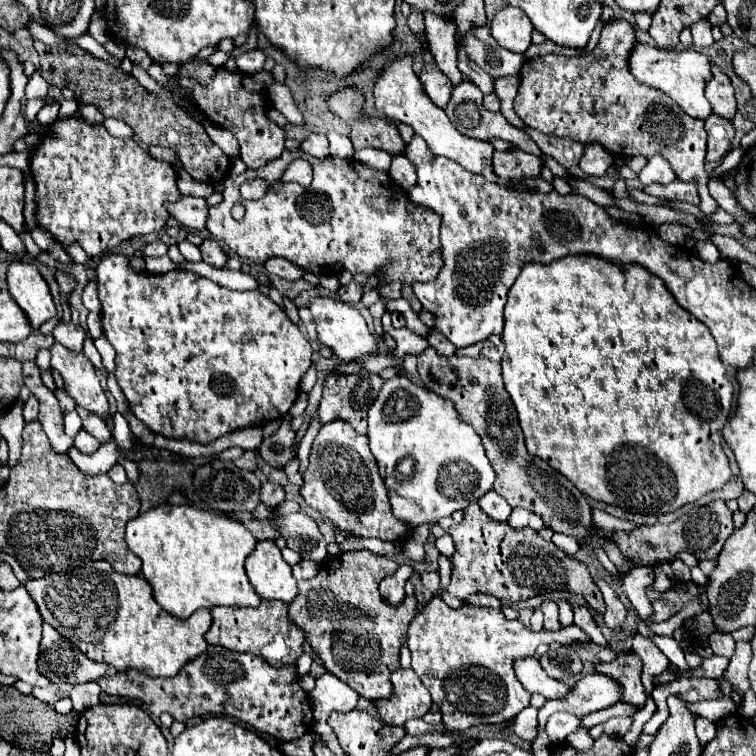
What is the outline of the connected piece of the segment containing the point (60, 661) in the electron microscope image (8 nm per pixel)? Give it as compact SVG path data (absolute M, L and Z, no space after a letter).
M49 624L43 626L39 672L51 682L95 682L107 672L107 664L93 662L73 646L63 634L53 630Z

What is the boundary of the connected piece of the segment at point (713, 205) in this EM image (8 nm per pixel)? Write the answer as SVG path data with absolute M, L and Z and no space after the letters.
M617 20L603 28L599 44L583 56L547 54L525 60L519 72L521 84L515 98L515 112L529 128L585 144L599 142L619 156L653 156L661 152L679 180L697 186L699 208L711 216L719 205L709 193L707 184L711 174L705 170L705 154L709 162L725 158L735 138L735 126L717 114L711 114L707 120L691 118L659 90L635 82L627 70L627 56L633 44L635 32L631 24Z

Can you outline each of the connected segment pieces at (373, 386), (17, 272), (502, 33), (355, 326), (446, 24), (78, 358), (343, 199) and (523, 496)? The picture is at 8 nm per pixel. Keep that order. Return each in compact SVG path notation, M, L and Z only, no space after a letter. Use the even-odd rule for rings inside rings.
M367 372L329 374L323 384L323 398L321 398L319 412L317 412L319 422L327 424L333 420L345 420L355 428L355 432L367 434L367 410L373 404L373 400L377 398L383 384L385 384L385 380L379 374L367 374Z
M15 260L7 270L9 294L27 314L33 330L55 316L55 304L45 278L31 262Z
M515 6L501 8L491 22L493 38L511 52L525 52L531 46L531 32L533 24L529 16Z
M317 296L317 298L311 298L309 310L311 310L313 320L317 324L319 342L329 346L337 354L337 358L341 358L345 362L351 362L351 360L357 360L365 354L371 354L371 352L377 350L377 342L369 334L367 324L365 324L363 316L359 314L359 310L355 306L349 306L347 302L341 302L341 300L335 300L335 298Z
M425 10L425 34L431 46L431 54L439 66L439 70L453 82L459 84L463 74L457 68L457 26L453 16L433 14Z
M61 344L51 346L51 368L63 376L63 386L77 406L93 412L103 422L109 418L109 402L99 384L95 366L77 352L67 350Z
M285 150L281 158L269 162L261 170L245 170L241 176L227 176L223 202L215 208L209 208L209 218L207 218L207 230L213 234L213 238L221 240L239 258L263 264L267 258L279 256L279 258L287 258L289 262L317 276L339 272L339 270L349 270L351 274L363 272L367 276L381 272L383 282L403 282L403 284L413 284L415 280L429 282L437 278L437 272L443 266L439 224L441 220L431 210L409 206L405 190L387 172L371 170L369 166L357 162L355 158L333 158L333 156L309 158L307 154L289 152L289 150ZM301 156L305 156L305 160L309 160L309 164L313 166L313 182L309 188L281 182L285 164ZM253 178L265 180L269 184L269 190L259 200L243 200L239 194L239 186L245 180L253 180ZM235 204L245 206L243 220L235 220L231 216L231 208Z
M427 348L417 356L417 366L423 386L445 400L451 400L461 422L473 426L481 436L485 454L497 474L493 490L501 494L513 508L537 512L541 518L545 518L545 524L551 530L575 536L581 544L585 544L585 538L589 538L589 528L593 528L591 506L587 498L563 474L553 470L545 460L527 452L513 402L503 386L501 364L491 362L483 356L443 358L437 356L433 348Z

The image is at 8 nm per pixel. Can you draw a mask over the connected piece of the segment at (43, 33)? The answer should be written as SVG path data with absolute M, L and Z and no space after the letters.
M27 22L25 24L25 28L31 32L31 38L33 40L41 40L41 42L45 42L45 44L57 44L57 42L65 42L65 40L61 40L61 38L57 38L47 26L41 26L41 24L37 24L37 22Z

